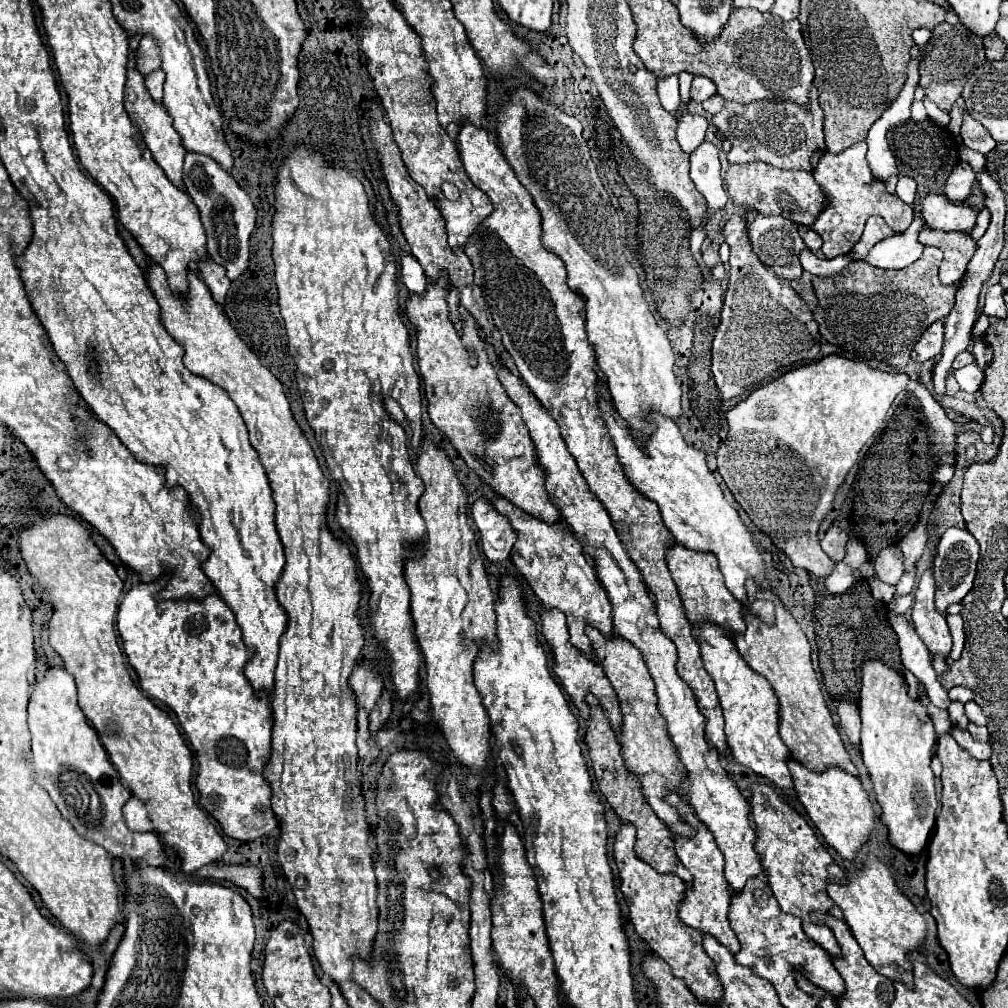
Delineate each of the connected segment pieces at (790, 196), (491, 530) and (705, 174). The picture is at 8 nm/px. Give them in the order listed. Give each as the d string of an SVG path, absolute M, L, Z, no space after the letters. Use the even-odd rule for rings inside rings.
M752 161L746 165L730 165L724 173L724 181L734 205L754 211L756 215L780 215L798 225L812 225L824 205L824 195L808 171L784 171L762 161Z
M486 499L474 501L470 513L480 531L482 551L488 557L488 561L504 561L516 541L508 519L500 515Z
M704 141L692 155L690 155L690 177L696 185L696 189L706 197L708 201L708 215L722 209L728 201L726 187L720 177L720 161L718 161L718 149Z

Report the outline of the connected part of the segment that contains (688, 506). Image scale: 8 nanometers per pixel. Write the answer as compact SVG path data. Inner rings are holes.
M602 379L596 381L596 393L598 393L598 415L610 433L610 439L616 447L618 461L634 491L638 491L646 499L652 499L660 507L664 525L668 527L668 531L674 535L678 543L696 551L712 551L718 557L720 571L724 575L730 593L740 603L750 605L750 609L756 611L756 615L760 615L762 621L770 623L774 619L774 605L770 601L748 603L746 589L744 589L744 581L748 577L754 577L760 587L770 589L770 585L764 583L764 579L760 577L764 573L762 557L754 547L748 529L740 521L738 511L724 499L720 485L716 483L714 475L706 465L704 451L686 445L678 425L670 417L664 417L660 413L650 415L650 421L656 425L656 429L654 433L648 435L646 443L640 443L632 435L630 427L618 423L616 419L618 413L612 401L608 399L608 387Z

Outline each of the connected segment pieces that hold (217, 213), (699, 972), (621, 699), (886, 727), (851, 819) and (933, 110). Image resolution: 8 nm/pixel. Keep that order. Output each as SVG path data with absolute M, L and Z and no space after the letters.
M192 151L186 155L184 163L184 185L200 211L200 219L208 237L208 255L218 265L224 265L228 279L238 279L248 267L248 241L256 221L256 209L248 193L240 189L234 177L222 165L218 165L218 161Z
M622 821L614 837L614 859L622 879L620 889L628 901L630 919L636 927L636 933L640 933L640 937L650 945L650 949L670 965L674 977L686 981L688 989L692 989L692 993L700 997L700 1001L716 1003L720 999L720 983L716 981L714 961L702 949L702 933L696 933L692 929L688 931L688 927L684 927L676 913L680 893L684 893L684 881L672 873L658 873L652 865L642 861L634 851L634 843L634 827L628 821Z
M586 625L586 635L592 643L594 657L600 661L604 675L610 679L610 683L618 695L618 703L620 703L620 711L622 711L622 727L618 731L618 743L622 747L622 759L626 763L626 769L640 781L642 793L644 793L648 805L668 825L668 829L678 835L682 835L682 833L688 835L690 833L688 825L684 825L680 821L676 809L672 809L672 805L668 805L664 801L664 795L668 791L680 793L680 777L684 773L684 767L678 765L678 761L676 761L676 751L666 735L664 719L660 717L660 713L656 709L654 685L652 685L652 677L650 677L646 665L644 665L644 659L640 657L636 647L630 641L622 639L620 635L606 637L592 625Z
M866 661L862 665L860 715L860 753L872 779L876 801L882 809L880 821L886 825L888 839L898 851L908 857L918 857L928 847L939 808L935 775L930 769L932 745L936 741L934 725L920 701L908 697L904 679L882 661Z
M794 757L788 759L788 769L792 773L798 801L804 805L814 827L824 835L826 843L834 847L844 859L854 859L858 847L870 837L876 819L876 813L872 809L872 803L868 801L868 793L860 785L860 779L852 777L836 765L830 765L822 773L818 773L800 765L800 761Z
M924 99L924 107L926 107L926 111L928 111L928 117L936 123L936 125L942 125L942 127L946 127L948 123L950 123L950 115L946 113L944 115L944 111L940 111L932 101L928 101L928 99Z

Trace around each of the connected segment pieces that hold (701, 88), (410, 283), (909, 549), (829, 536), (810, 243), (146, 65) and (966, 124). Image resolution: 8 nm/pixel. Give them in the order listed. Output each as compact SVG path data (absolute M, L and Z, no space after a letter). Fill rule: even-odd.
M696 75L692 81L692 89L690 89L690 99L692 101L706 101L716 93L716 83L712 83L712 79L704 77L704 75Z
M398 251L400 255L400 265L402 265L402 281L404 285L412 291L412 293L424 293L426 285L428 285L428 277L422 271L422 265L418 263L418 259L410 253L410 251Z
M916 525L904 539L902 539L902 551L904 551L904 565L914 567L918 563L918 557L924 553L926 547L926 533L924 525Z
M832 525L828 531L826 531L826 535L824 535L824 539L820 541L820 545L822 545L822 549L834 559L834 561L840 561L842 557L844 557L844 547L846 547L846 543L848 543L848 533L844 533L838 525Z
M800 227L800 237L804 239L804 243L806 243L806 247L810 251L818 251L822 247L820 235L814 229L810 229L810 227Z
M142 37L138 47L136 47L136 69L148 77L152 71L156 71L160 67L160 53L156 49L156 43L152 41L152 37Z
M966 109L962 111L962 115L964 115L964 121L960 127L960 137L962 137L964 145L982 153L982 155L990 153L996 147L996 143L990 143L988 131L978 121L974 121Z

